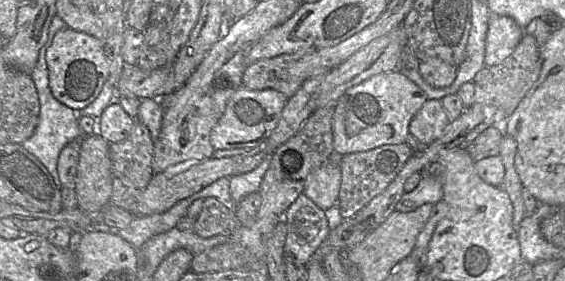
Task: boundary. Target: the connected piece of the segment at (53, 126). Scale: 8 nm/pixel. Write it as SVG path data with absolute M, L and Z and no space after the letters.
M47 37L46 42L39 50L36 65L29 74L37 89L40 103L40 113L38 124L36 126L34 134L30 138L25 140L21 145L31 154L33 154L47 168L49 173L52 175L56 185L58 187L62 187L57 170L59 154L64 146L81 136L83 134L83 131L78 123L77 111L59 102L53 96L50 90L48 67L45 59L46 50L49 47L50 43L51 40L49 40L49 37Z

